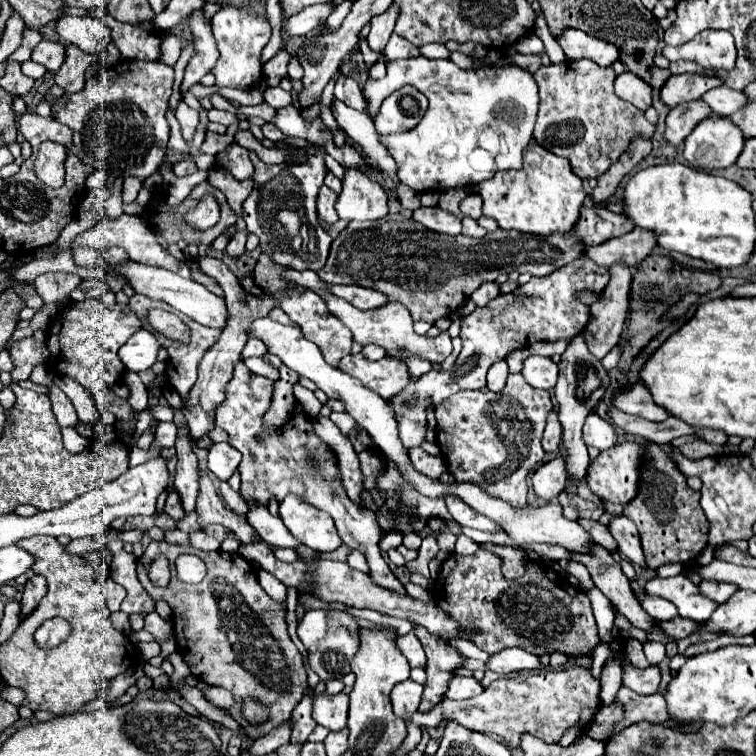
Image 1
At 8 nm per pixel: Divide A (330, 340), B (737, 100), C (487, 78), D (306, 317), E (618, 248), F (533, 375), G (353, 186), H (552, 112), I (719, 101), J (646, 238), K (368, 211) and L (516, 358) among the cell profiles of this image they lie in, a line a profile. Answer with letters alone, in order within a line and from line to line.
A D
B I
C
E J
F
G K
H
L

